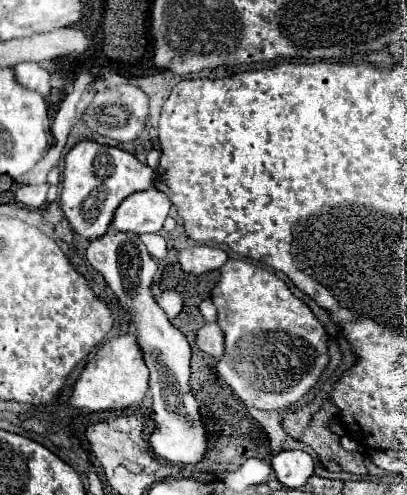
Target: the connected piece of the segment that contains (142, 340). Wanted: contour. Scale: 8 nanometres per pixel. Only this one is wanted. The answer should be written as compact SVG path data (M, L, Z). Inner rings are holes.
M110 231L100 239L90 241L86 251L88 263L104 277L106 285L114 291L118 303L128 313L128 325L134 327L138 347L150 371L150 393L154 397L156 431L150 435L150 447L156 455L170 463L194 465L206 453L206 431L198 413L198 403L190 391L190 345L186 337L170 325L168 317L152 295L152 279L156 261L150 257L136 233Z

